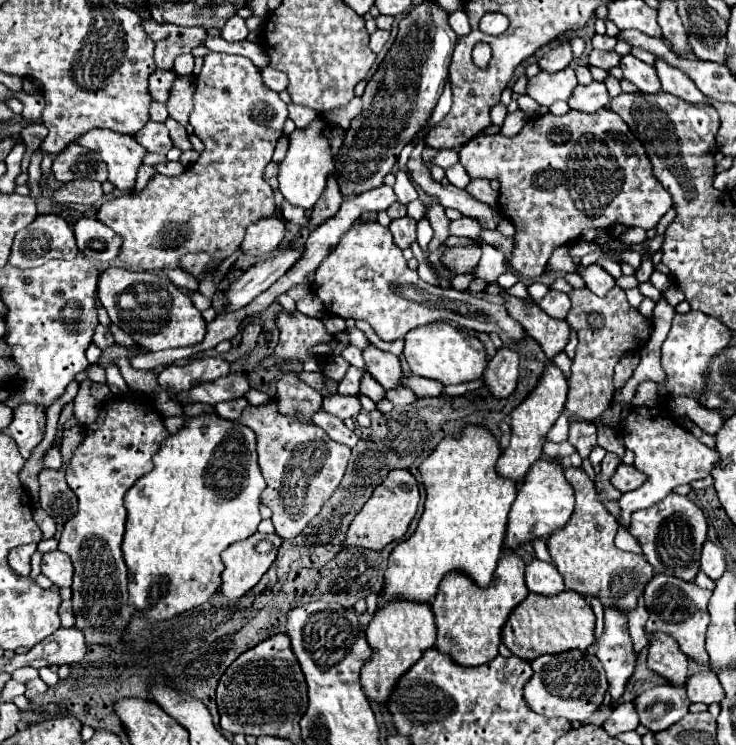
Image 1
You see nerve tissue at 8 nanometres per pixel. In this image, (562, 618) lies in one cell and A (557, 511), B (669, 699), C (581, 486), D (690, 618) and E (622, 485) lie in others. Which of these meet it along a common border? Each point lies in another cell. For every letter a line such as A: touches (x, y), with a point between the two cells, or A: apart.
A: apart
B: apart
C: touches (577, 592)
D: apart
E: apart

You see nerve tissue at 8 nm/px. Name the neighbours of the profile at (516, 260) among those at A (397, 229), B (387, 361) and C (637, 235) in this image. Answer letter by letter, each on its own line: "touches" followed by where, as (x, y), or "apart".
A: apart
B: apart
C: touches (638, 227)

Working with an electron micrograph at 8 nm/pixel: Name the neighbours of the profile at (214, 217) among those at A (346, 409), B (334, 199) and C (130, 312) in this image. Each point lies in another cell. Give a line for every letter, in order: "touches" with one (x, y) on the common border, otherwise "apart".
A: apart
B: apart
C: touches (143, 270)

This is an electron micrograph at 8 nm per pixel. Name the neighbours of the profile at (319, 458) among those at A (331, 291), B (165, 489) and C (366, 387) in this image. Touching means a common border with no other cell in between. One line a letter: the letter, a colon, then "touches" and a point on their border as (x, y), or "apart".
A: apart
B: touches (256, 456)
C: apart

